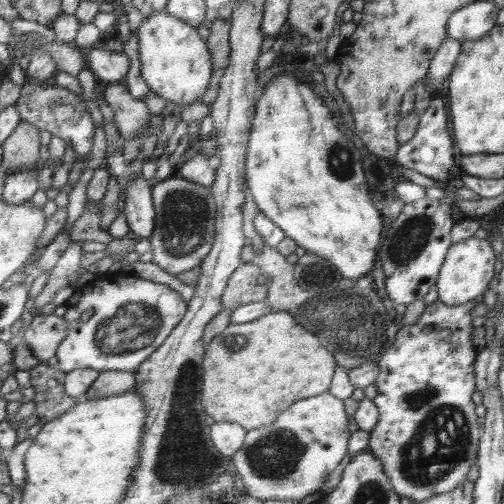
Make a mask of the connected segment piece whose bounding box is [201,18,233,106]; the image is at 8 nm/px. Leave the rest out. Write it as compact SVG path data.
M220 18L212 22L213 33L208 39L208 44L215 62L215 75L206 96L201 100L209 106L212 106L219 99L222 79L225 77L228 67L231 66L233 52L231 44L232 27L232 21Z

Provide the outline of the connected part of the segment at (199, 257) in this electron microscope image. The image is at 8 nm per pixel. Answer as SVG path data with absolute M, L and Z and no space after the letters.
M166 178L153 187L157 225L150 237L153 262L172 275L202 266L218 236L219 203L213 187L186 178Z

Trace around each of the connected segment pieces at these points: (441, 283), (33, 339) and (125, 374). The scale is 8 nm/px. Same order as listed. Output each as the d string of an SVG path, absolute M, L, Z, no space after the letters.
M470 236L466 240L454 242L439 272L438 282L435 283L437 300L452 306L470 303L486 290L488 282L494 276L494 264L497 262L488 238L478 239Z
M37 315L27 330L27 342L32 350L32 356L41 362L46 362L58 356L64 340L71 334L71 324L65 317Z
M127 370L104 371L90 388L86 399L102 400L110 396L122 396L138 387L137 373Z

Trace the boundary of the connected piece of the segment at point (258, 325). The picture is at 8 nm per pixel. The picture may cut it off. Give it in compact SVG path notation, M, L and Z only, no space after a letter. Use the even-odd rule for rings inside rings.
M280 311L228 327L207 345L205 368L205 411L217 423L236 422L248 432L268 427L296 400L323 395L334 374L334 356L296 322L292 313ZM232 336L244 338L236 350L226 342Z

